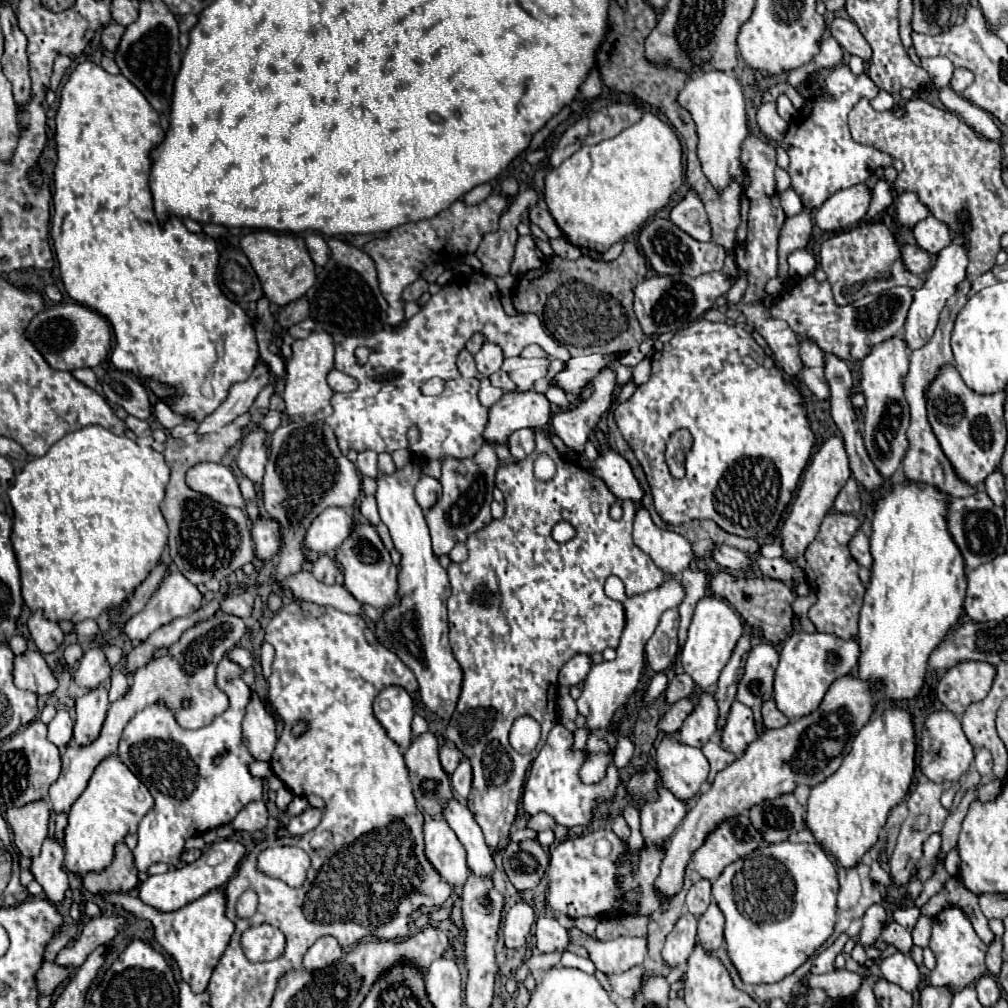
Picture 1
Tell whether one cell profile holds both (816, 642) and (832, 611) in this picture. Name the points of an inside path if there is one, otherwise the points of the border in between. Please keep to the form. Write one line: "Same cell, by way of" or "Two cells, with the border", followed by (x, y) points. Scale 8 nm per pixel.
Two cells, with the border (817, 632), (836, 635), (836, 637), (840, 637), (840, 639), (856, 638)

